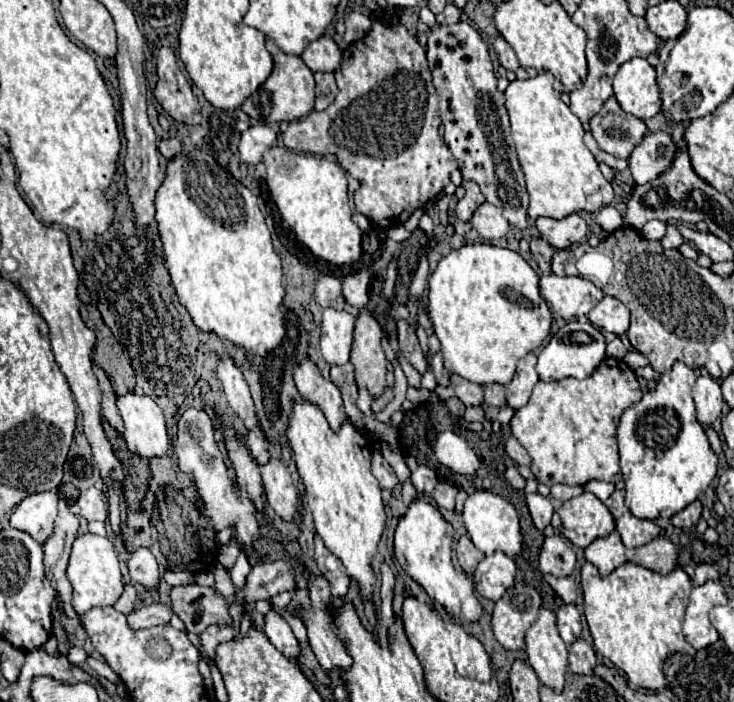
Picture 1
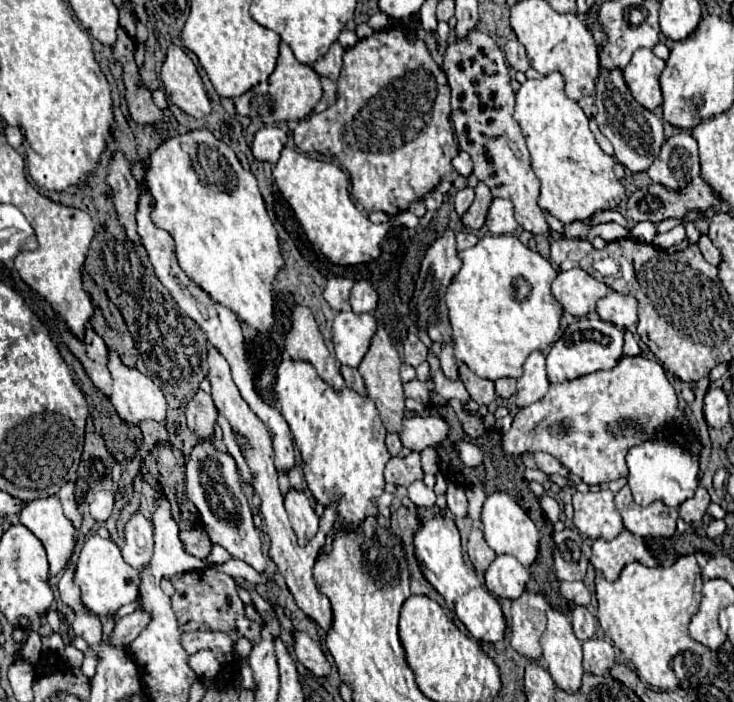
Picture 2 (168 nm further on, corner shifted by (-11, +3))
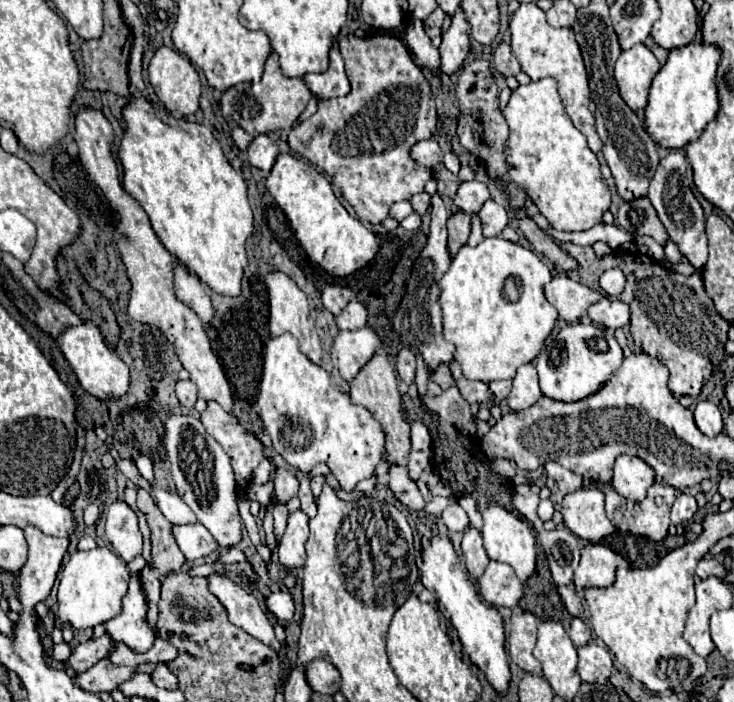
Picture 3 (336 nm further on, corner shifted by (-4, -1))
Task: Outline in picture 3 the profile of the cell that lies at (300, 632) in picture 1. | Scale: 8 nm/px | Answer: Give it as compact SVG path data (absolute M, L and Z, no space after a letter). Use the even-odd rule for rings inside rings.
M172 414L166 420L164 446L172 468L176 492L192 508L198 522L206 526L206 530L222 548L238 546L242 542L242 520L236 506L236 480L230 456L212 436L208 436L198 418L180 414Z

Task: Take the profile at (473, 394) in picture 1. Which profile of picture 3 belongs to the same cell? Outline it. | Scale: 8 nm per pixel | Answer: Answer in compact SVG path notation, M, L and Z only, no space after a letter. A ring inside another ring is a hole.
M456 360L450 362L450 370L452 370L456 386L460 388L460 394L462 394L462 398L466 402L470 402L470 404L482 404L482 402L490 402L492 400L492 392L488 390L488 384L464 378L464 374L460 370L460 364Z

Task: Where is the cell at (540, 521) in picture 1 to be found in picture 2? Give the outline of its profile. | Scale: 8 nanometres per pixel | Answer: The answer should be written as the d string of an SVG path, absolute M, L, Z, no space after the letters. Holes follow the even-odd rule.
M543 494L543 496L541 496L541 508L545 510L545 514L547 514L547 518L549 518L551 522L557 522L557 520L559 520L559 504L557 504L555 498Z

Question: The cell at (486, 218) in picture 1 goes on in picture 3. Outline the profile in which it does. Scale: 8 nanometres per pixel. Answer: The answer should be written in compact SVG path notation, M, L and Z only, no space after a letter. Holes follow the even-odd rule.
M486 200L484 206L478 212L482 220L482 232L484 236L500 236L502 230L508 226L508 210L502 204L496 204L494 200Z

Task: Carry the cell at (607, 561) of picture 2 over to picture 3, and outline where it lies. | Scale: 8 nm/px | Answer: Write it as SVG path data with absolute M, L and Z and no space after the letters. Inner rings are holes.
M586 544L582 548L580 566L574 572L574 584L582 588L606 588L615 581L616 569L620 564L629 565L628 561L604 544Z

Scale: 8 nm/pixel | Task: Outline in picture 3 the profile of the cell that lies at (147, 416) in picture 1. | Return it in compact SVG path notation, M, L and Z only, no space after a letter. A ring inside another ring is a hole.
M86 320L76 328L68 328L56 342L62 354L66 356L66 360L70 362L70 366L74 368L82 388L90 392L94 398L104 402L104 400L118 400L118 398L124 398L124 394L128 394L132 384L130 368L112 350L106 348L100 330L92 322Z

